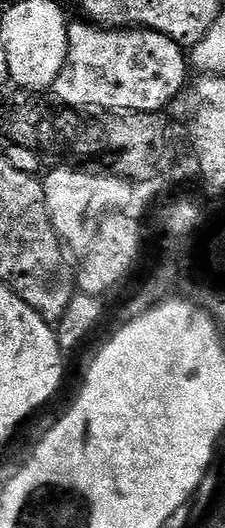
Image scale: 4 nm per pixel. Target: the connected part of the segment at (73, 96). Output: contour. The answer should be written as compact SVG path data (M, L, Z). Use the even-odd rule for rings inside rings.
M79 21L80 23L69 22L68 26L68 56L65 64L62 65L61 72L58 73L57 79L50 86L51 94L55 102L63 103L66 107L75 107L77 109L99 109L100 111L154 111L163 112L163 108L183 89L186 83L188 71L188 57L185 50L179 43L172 38L166 37L165 34L157 31L150 31L146 27L130 27L127 29L109 29L98 27L91 21Z

